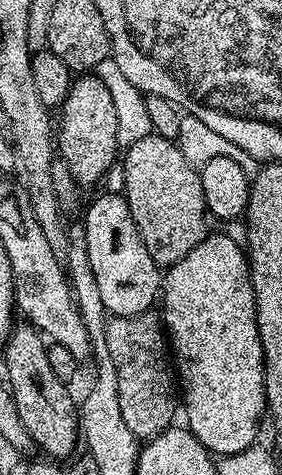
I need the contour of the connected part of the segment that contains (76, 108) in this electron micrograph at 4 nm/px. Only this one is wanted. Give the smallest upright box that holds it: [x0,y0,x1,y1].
[55,75,119,187]

